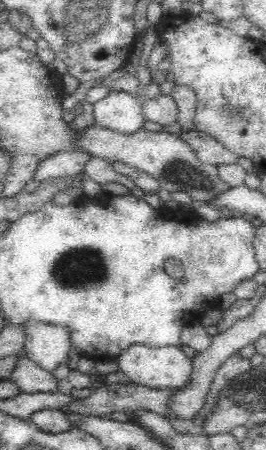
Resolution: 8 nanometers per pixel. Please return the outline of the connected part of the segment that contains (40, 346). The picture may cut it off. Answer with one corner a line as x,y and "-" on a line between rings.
28,319
24,334
27,357
42,369
52,372
67,359
71,348
71,335
67,327

